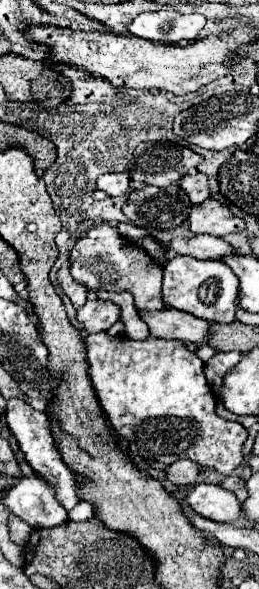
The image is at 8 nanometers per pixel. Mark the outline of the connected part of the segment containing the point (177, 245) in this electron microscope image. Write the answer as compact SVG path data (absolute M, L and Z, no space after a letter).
M195 236L191 240L177 238L171 242L169 248L175 254L187 254L187 256L195 256L201 260L221 260L225 258L225 254L235 254L229 242L225 242L223 238L215 238L215 236Z

